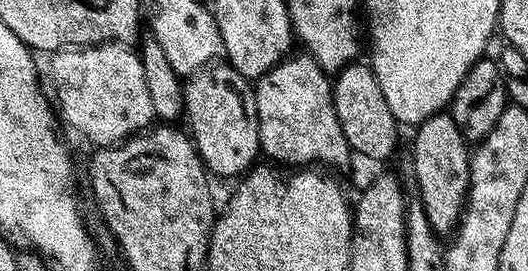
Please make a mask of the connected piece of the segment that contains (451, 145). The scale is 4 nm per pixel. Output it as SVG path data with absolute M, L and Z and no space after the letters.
M449 113L433 114L421 123L414 134L414 178L418 181L417 197L421 199L428 223L438 236L449 235L462 218L466 195L470 192L471 147L456 128Z

